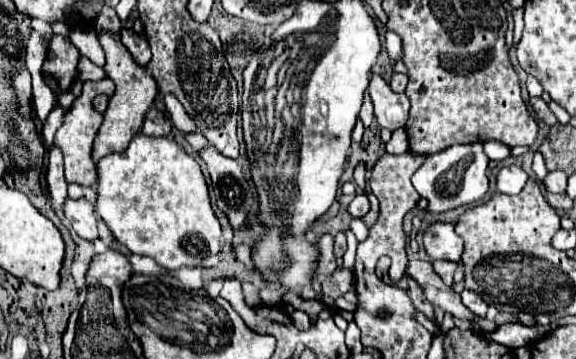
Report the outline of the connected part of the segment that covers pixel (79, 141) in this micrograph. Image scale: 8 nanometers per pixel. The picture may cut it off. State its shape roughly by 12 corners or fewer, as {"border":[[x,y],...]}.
{"border":[[108,77],[86,81],[54,135],[68,183],[94,187],[92,143],[102,117],[92,99],[110,97]]}

